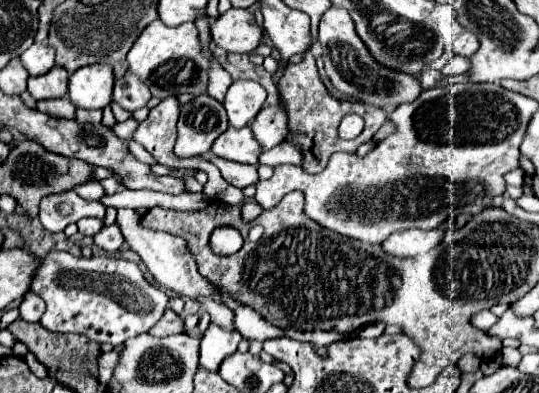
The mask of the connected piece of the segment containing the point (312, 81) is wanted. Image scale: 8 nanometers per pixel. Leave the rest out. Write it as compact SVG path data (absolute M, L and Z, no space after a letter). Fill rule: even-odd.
M305 50L301 56L303 56L303 60L299 64L291 64L285 68L285 72L279 80L279 96L285 102L287 112L289 112L289 128L297 130L295 140L303 152L301 167L309 174L316 174L324 170L333 152L355 152L361 144L369 142L375 136L375 132L384 124L387 116L384 109L361 104L357 100L335 100L327 92L311 52ZM347 114L359 114L365 120L363 132L353 140L343 140L343 138L339 138L339 132L337 132L343 116L347 116Z

